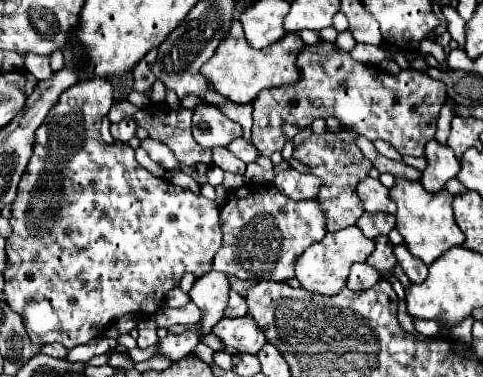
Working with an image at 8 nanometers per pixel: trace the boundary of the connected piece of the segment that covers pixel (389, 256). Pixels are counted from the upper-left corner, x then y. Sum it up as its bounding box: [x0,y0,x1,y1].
[367,235,397,279]

